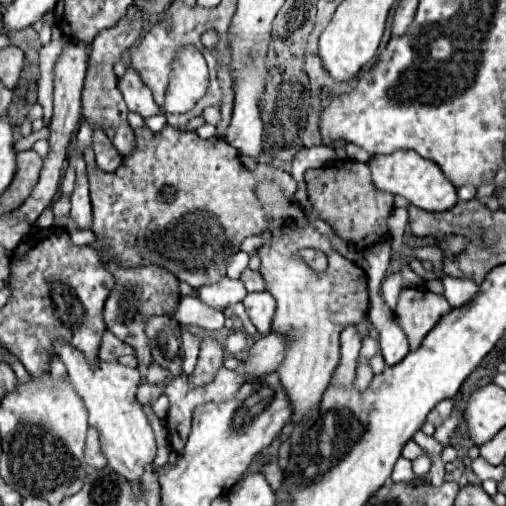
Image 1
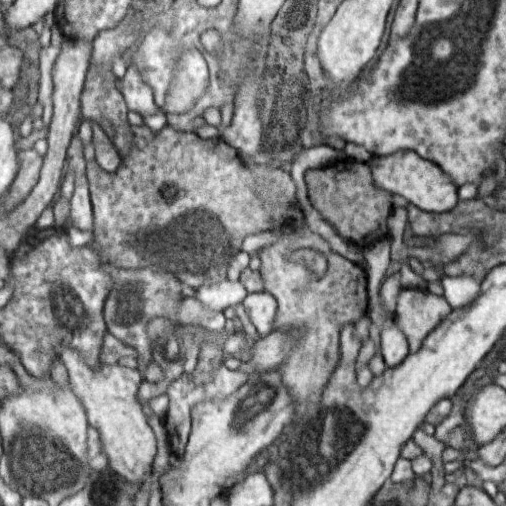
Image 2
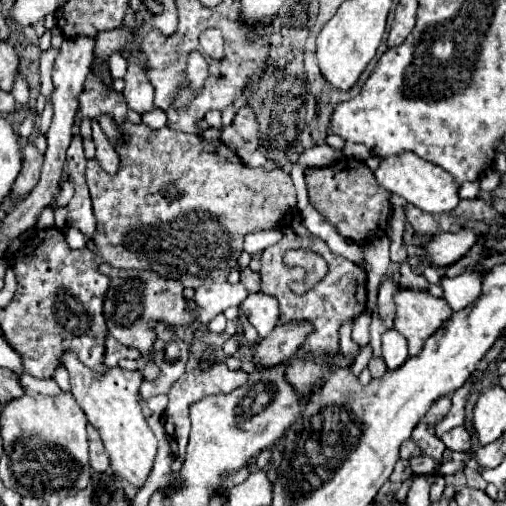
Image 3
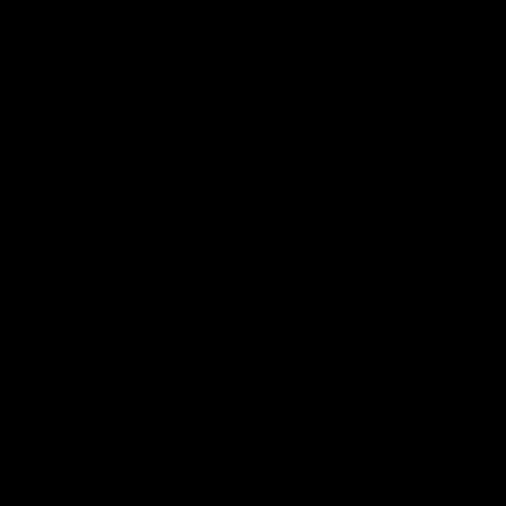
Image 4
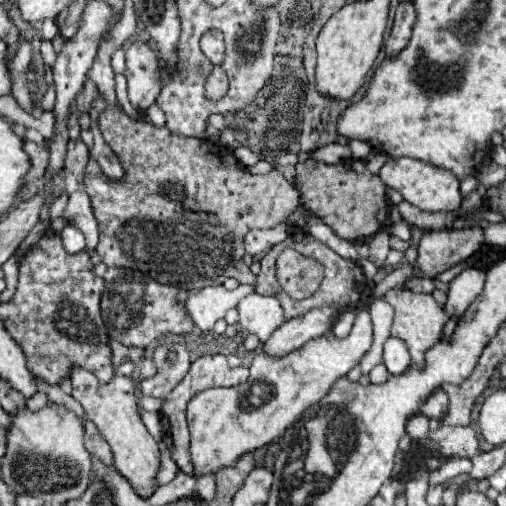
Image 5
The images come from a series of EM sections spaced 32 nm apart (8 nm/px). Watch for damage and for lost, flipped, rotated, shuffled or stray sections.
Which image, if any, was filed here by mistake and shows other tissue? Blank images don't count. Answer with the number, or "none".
none

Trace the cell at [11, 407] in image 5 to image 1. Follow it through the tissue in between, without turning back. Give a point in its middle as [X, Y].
[0, 377]

